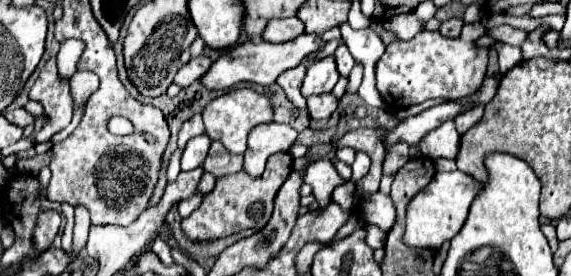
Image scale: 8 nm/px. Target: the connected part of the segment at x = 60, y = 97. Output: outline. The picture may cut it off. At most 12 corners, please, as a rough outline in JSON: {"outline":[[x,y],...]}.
{"outline":[[49,59],[29,99],[41,101],[49,123],[37,143],[49,141],[71,123],[69,83]]}

